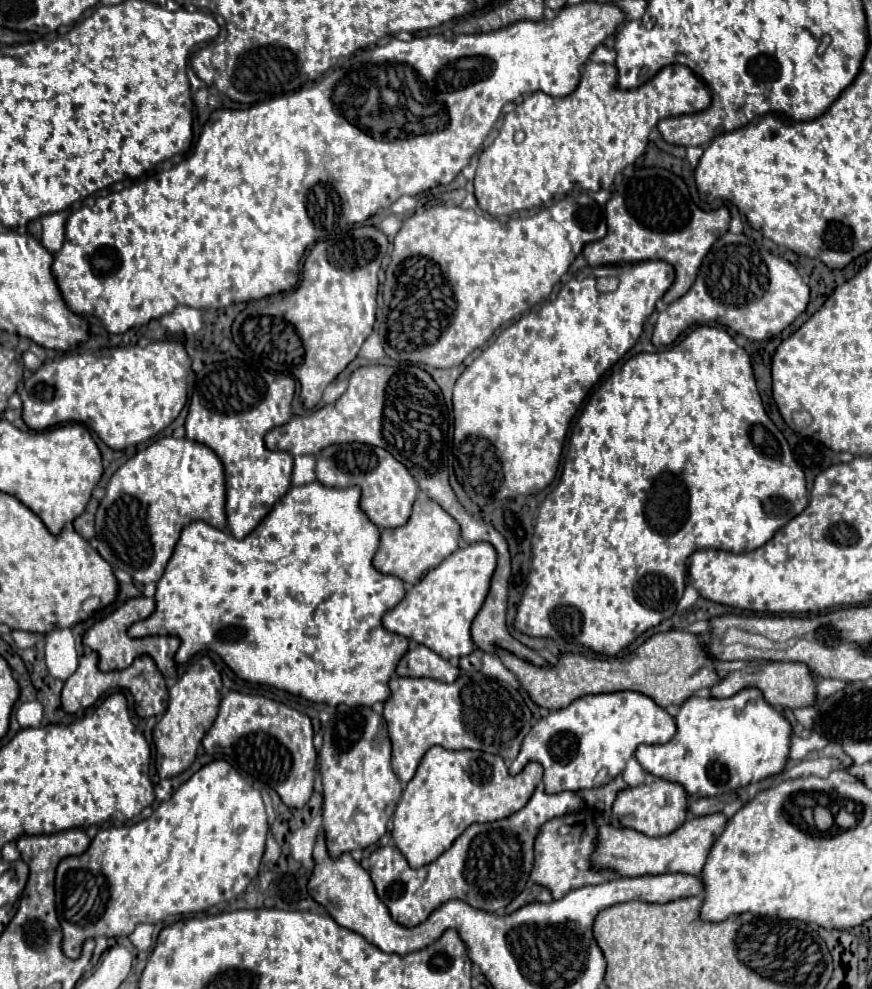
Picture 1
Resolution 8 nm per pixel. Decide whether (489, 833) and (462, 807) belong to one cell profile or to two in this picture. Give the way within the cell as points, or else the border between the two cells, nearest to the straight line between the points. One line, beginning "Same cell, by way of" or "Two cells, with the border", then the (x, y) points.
Two cells, with the border (437, 859), (441, 854), (449, 850), (453, 842), (471, 824), (484, 824), (509, 818), (509, 816), (524, 808), (531, 798)

